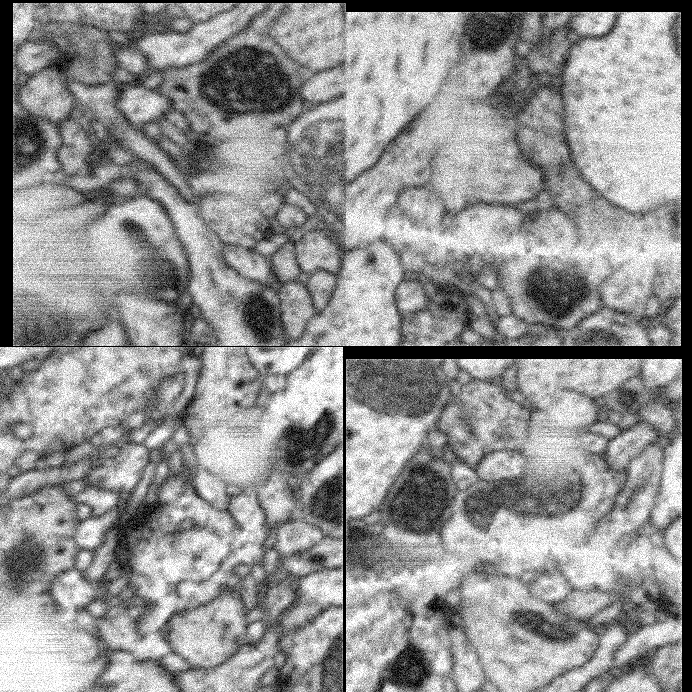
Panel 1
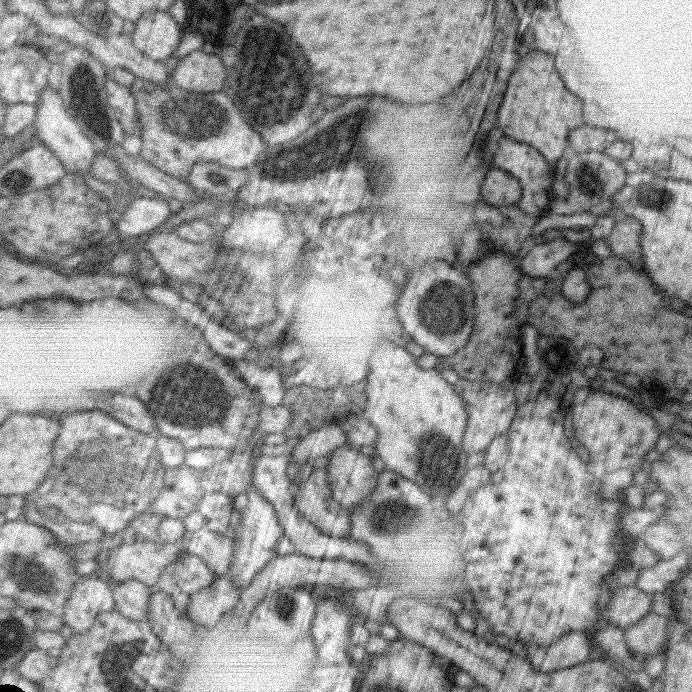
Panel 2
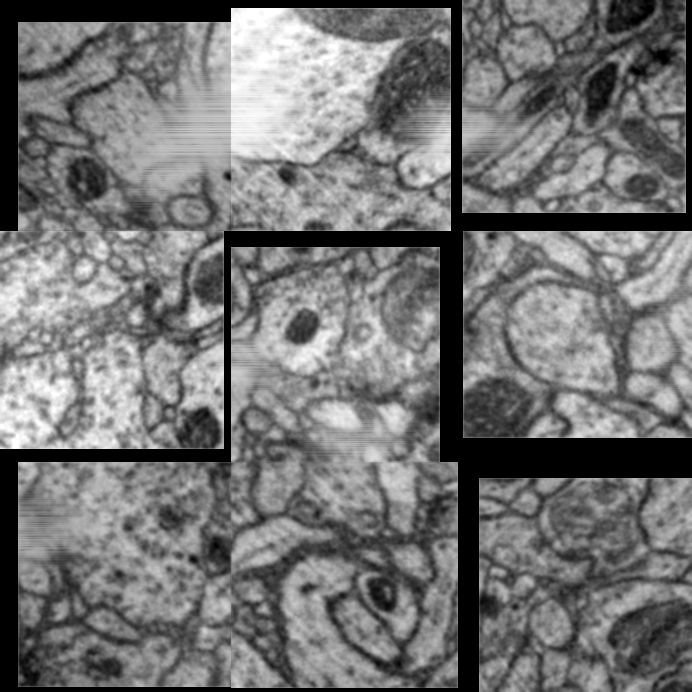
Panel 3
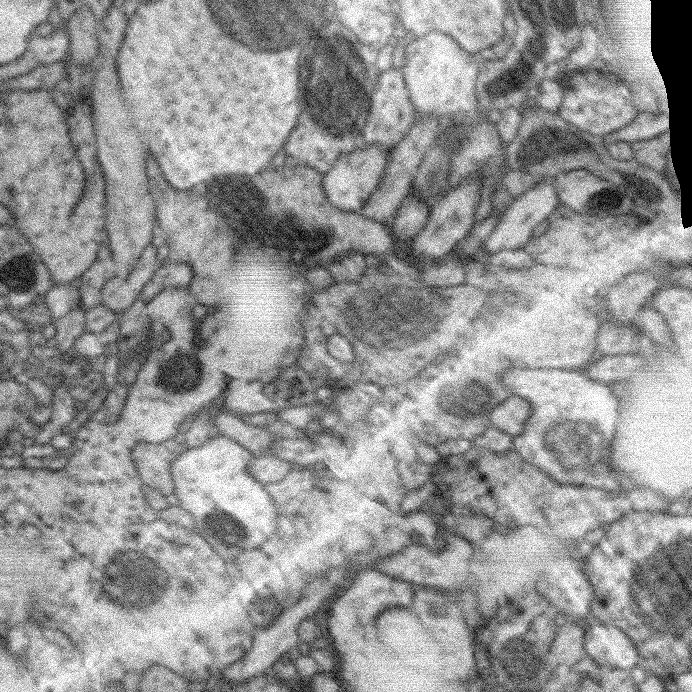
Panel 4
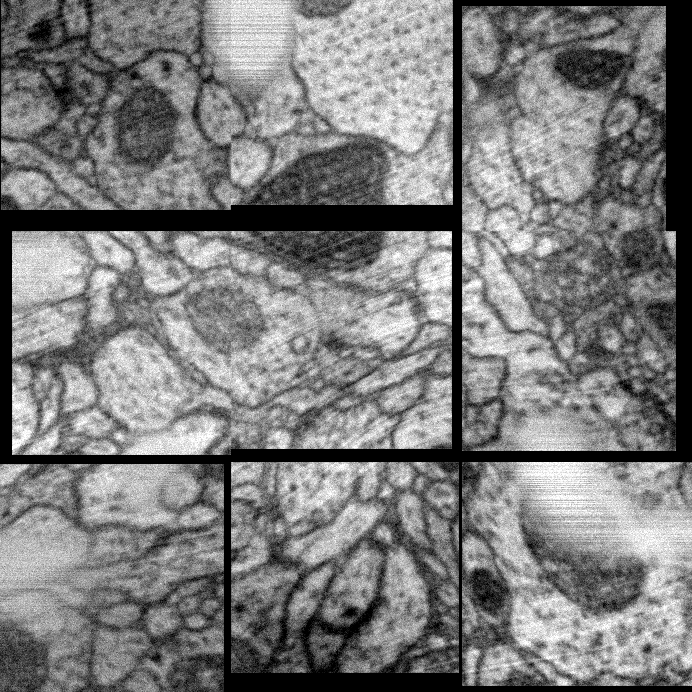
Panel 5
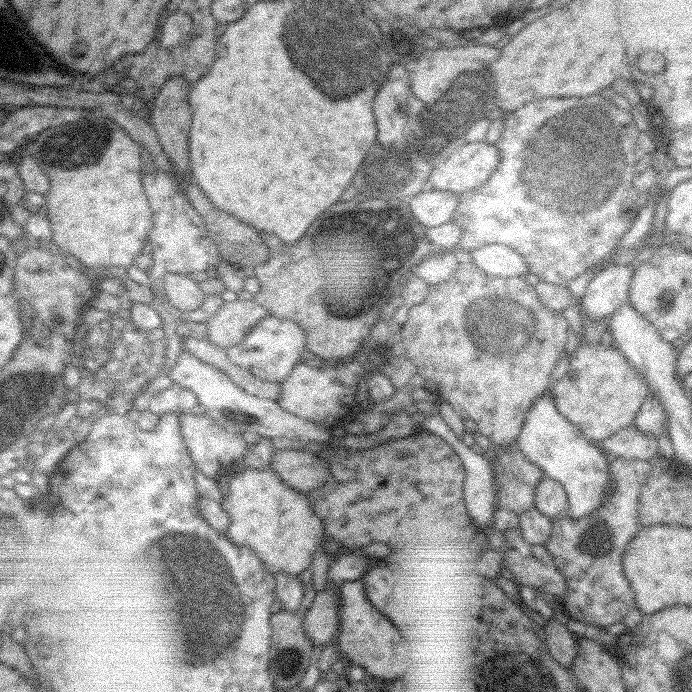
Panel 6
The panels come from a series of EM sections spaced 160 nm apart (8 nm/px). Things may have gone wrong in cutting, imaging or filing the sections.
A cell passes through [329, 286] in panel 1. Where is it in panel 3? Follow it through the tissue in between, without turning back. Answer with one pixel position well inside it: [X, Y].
[555, 664]

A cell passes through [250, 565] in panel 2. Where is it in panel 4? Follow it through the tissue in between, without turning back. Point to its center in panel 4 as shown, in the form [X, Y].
[414, 474]

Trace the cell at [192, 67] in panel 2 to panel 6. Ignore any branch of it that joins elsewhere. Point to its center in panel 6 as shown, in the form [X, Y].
[462, 171]

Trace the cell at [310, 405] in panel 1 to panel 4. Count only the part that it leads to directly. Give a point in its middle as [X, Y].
[229, 504]

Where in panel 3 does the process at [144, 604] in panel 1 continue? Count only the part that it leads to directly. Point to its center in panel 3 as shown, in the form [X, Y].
[32, 575]

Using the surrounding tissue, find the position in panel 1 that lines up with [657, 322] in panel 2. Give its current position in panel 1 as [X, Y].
[63, 375]

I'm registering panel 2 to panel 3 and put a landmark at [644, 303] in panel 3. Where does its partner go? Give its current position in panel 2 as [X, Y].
[24, 311]

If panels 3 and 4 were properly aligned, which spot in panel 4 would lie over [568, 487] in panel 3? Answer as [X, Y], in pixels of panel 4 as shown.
[540, 419]

